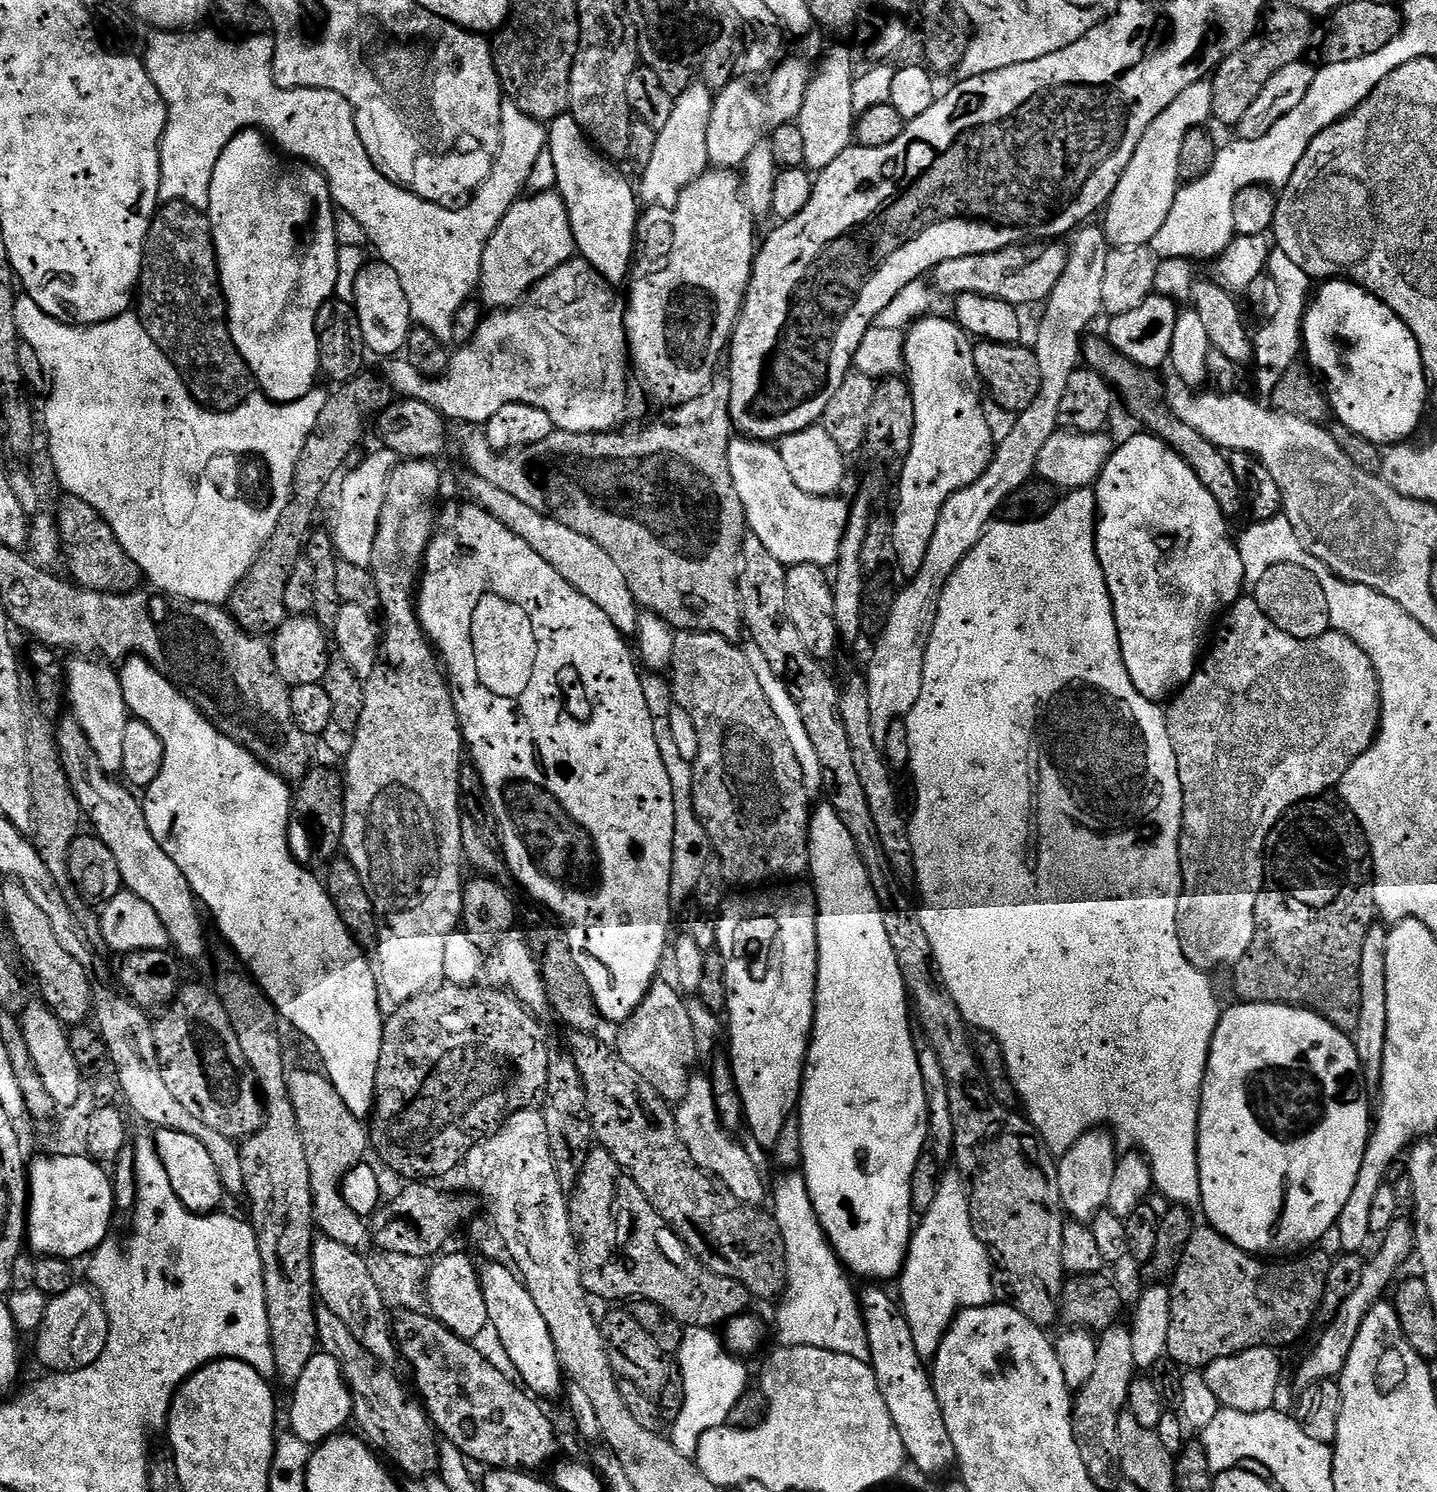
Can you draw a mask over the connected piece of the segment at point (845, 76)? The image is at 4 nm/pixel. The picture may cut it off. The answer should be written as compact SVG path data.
M832 48L824 60L824 73L817 75L808 86L804 95L804 105L798 117L802 138L806 141L805 165L809 169L819 170L830 166L842 150L853 147L854 121L857 114L854 110L852 83L852 56L844 48Z

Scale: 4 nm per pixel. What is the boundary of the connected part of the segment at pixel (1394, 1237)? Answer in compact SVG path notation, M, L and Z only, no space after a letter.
M1401 1218L1394 1222L1394 1226L1390 1226L1388 1232L1383 1233L1380 1244L1380 1253L1373 1260L1369 1259L1362 1270L1362 1286L1358 1286L1358 1290L1354 1290L1354 1294L1350 1294L1350 1298L1346 1298L1346 1302L1342 1304L1338 1310L1338 1314L1332 1317L1323 1325L1324 1333L1320 1336L1320 1341L1312 1348L1312 1353L1305 1358L1300 1364L1300 1369L1296 1372L1296 1380L1300 1386L1316 1384L1319 1380L1331 1380L1339 1377L1346 1366L1346 1358L1350 1358L1350 1350L1354 1346L1354 1338L1358 1338L1358 1330L1362 1330L1362 1322L1366 1318L1366 1314L1370 1314L1370 1310L1374 1305L1381 1303L1385 1299L1384 1291L1388 1287L1393 1287L1392 1279L1400 1272L1400 1267L1414 1256L1416 1246L1416 1229L1411 1223L1406 1222L1407 1219Z

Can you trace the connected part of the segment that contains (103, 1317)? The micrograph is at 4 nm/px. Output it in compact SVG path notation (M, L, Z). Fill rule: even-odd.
M74 1286L66 1294L49 1299L46 1318L35 1333L36 1356L49 1373L77 1372L94 1362L106 1350L108 1315L99 1295L91 1287Z

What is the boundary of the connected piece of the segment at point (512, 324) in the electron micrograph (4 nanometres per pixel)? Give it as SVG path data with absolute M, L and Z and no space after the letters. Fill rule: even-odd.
M582 258L570 259L562 266L555 268L550 274L546 274L546 278L542 278L533 286L527 296L519 304L514 305L513 308L496 310L491 314L485 315L472 341L469 344L459 345L455 349L456 352L453 351L451 353L448 369L444 371L442 376L433 378L418 374L418 370L414 370L414 366L410 366L410 362L406 358L389 359L385 363L388 365L382 369L383 375L397 397L405 400L426 402L426 406L434 406L441 412L445 421L461 420L462 423L468 424L464 426L483 426L487 424L490 418L494 418L494 414L498 414L498 410L502 410L502 406L529 404L530 406L538 406L538 410L546 410L546 414L550 414L552 419L553 429L561 432L610 432L619 429L619 424L623 422L624 415L628 412L628 380L630 384L630 372L626 367L625 309L622 307L621 301L620 304L616 301L616 296L612 292L615 292L613 285L602 279L598 274L598 270L594 270L594 266L590 266L590 262L586 262Z

